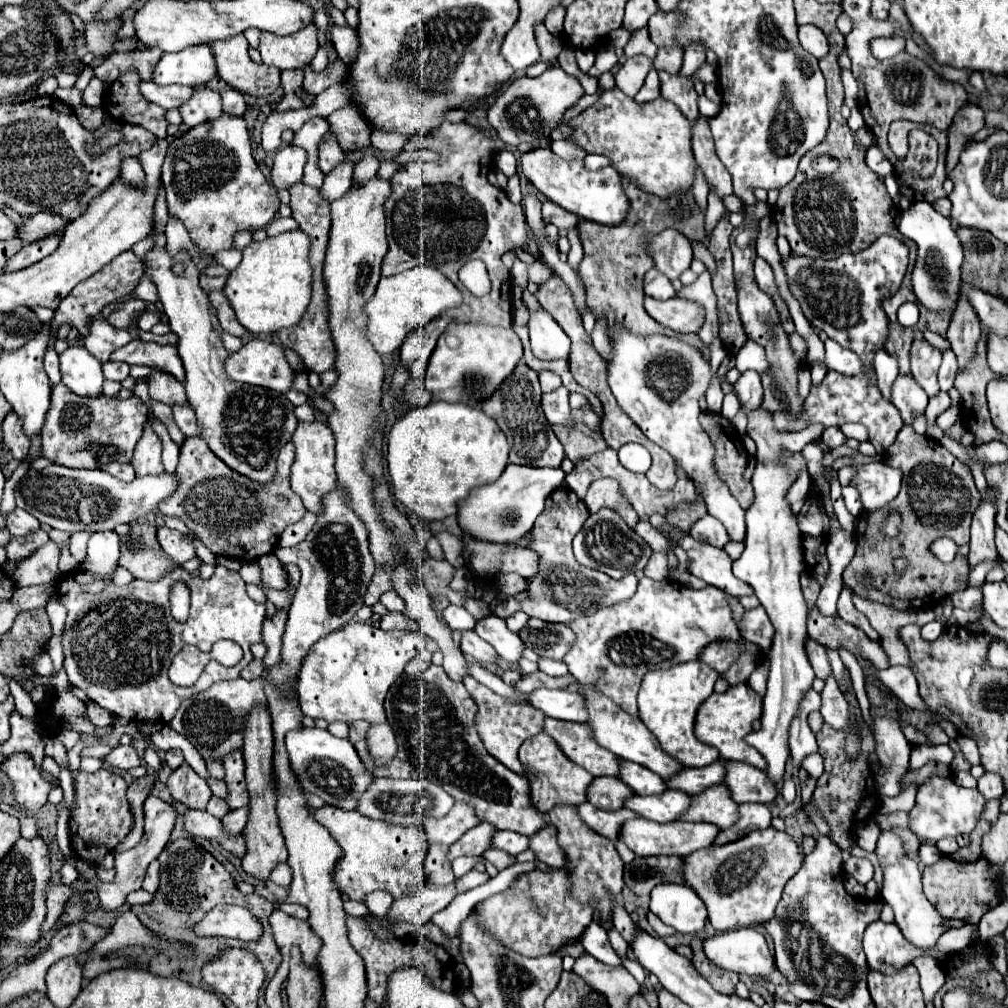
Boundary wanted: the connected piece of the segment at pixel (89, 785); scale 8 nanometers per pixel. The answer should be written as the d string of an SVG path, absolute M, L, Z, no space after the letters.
M104 768L95 773L86 773L80 770L75 775L77 807L71 813L71 821L69 821L71 843L73 843L75 853L97 867L101 881L113 881L115 871L101 869L99 861L103 859L105 853L115 849L133 827L133 815L131 815L131 807L127 801L128 784L122 776L113 772L107 773L107 771Z

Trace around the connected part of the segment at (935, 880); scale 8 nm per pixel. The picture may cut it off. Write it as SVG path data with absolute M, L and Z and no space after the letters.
M1001 799L989 801L989 809L985 809L985 817L981 817L981 825L977 825L977 829L971 833L971 845L967 849L961 849L959 853L949 855L949 857L941 857L939 863L925 867L925 871L923 871L923 893L927 895L927 899L935 905L935 909L943 917L969 919L971 925L977 925L977 921L989 909L993 909L993 905L1001 903L1001 899L997 899L999 879L989 877L987 861L985 861L985 857L981 857L981 847L979 847L981 833L985 833L985 829L989 829L989 825L993 825L993 821L997 821L999 803L1001 803Z

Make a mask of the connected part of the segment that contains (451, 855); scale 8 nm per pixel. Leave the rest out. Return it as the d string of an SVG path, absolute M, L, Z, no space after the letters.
M479 823L477 827L469 829L459 841L455 841L449 851L447 851L447 859L453 861L457 857L479 857L483 855L483 851L487 851L491 845L489 845L489 837L495 833L495 829L491 825L485 825L485 823Z

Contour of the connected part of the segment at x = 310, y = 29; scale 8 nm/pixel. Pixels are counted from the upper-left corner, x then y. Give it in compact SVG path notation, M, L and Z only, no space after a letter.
M307 25L293 35L279 37L273 33L261 33L259 51L265 65L277 69L303 69L311 63L319 49L315 25Z

